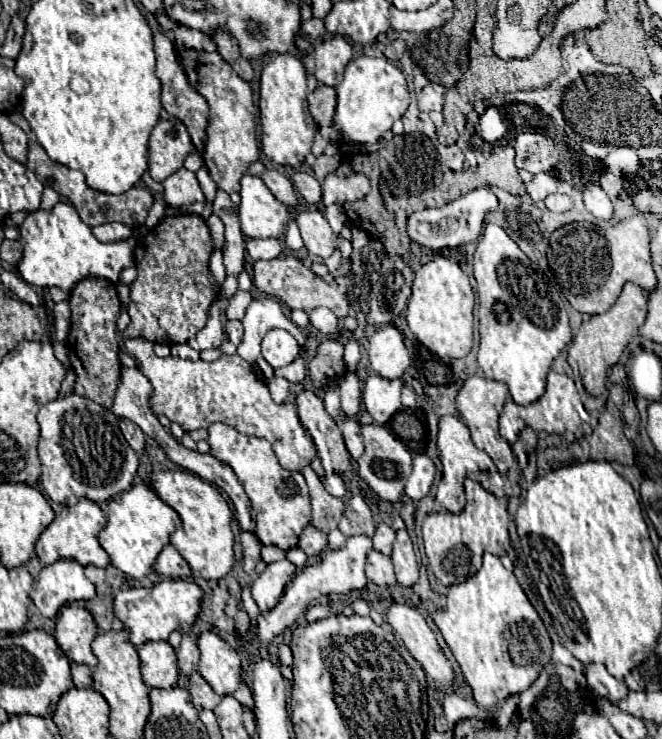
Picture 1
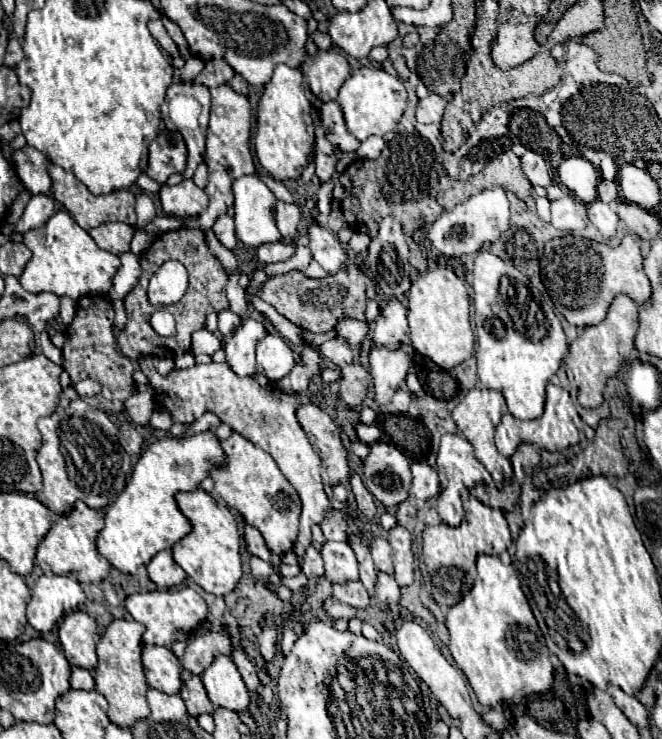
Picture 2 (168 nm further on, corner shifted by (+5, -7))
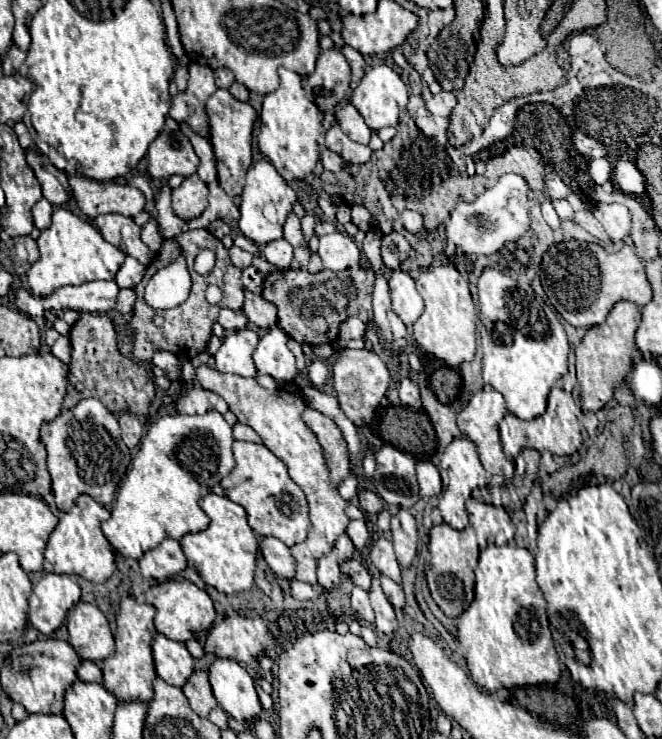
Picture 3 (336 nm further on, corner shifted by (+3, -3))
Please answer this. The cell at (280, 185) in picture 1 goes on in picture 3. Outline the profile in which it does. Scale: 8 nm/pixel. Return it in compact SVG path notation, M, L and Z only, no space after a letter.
M289 212L285 224L283 224L283 230L285 230L285 240L291 244L291 246L299 246L301 244L301 226L299 226L299 218L295 212Z

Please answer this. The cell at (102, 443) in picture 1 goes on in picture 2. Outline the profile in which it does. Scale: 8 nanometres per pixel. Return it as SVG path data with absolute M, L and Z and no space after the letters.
M81 398L73 400L65 410L57 410L51 416L45 416L37 422L39 432L43 436L41 448L37 454L37 464L43 474L43 494L45 494L45 506L55 514L67 514L71 512L73 504L77 500L83 500L89 508L101 510L107 504L119 496L125 488L127 472L131 470L129 454L123 450L123 446L117 442L117 426L109 420L109 416L89 404L85 404Z

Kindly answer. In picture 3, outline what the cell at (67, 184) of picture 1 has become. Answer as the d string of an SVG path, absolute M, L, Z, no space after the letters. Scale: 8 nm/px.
M69 176L69 186L79 210L89 218L111 212L133 218L145 208L141 190L129 184L95 182L85 176Z

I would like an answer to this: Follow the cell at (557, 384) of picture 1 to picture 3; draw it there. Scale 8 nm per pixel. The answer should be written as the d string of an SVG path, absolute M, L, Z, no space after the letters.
M551 388L549 392L549 404L545 414L533 418L533 420L521 420L513 414L505 414L505 418L499 422L499 433L501 446L507 458L517 458L523 448L535 448L535 450L549 450L551 454L557 456L569 456L573 452L577 452L583 444L583 436L581 436L581 424L575 416L575 402L571 398L569 392L565 392L563 388Z

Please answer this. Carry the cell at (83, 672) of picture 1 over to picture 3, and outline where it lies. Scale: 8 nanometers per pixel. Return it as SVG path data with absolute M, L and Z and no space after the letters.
M83 660L77 670L77 676L81 682L101 682L101 668L95 662Z

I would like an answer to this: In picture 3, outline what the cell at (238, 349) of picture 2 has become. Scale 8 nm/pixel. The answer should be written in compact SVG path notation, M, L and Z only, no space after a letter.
M253 328L227 332L221 348L215 354L215 368L219 372L231 372L239 376L255 376L253 350L259 342L259 334Z

